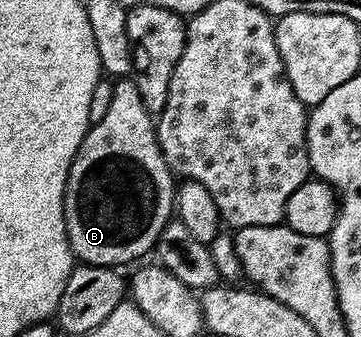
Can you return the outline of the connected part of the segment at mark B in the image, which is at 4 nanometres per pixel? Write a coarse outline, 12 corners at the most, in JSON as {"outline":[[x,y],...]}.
{"outline":[[133,77],[70,166],[79,263],[153,251],[176,178]]}

